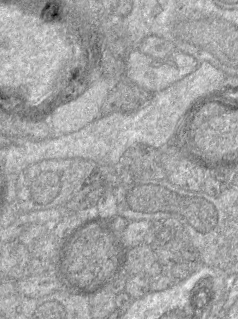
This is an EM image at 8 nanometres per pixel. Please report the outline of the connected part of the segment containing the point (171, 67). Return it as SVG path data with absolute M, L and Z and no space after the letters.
M131 48L126 53L125 79L150 93L161 91L193 72L198 61L175 50L164 59L156 59Z

